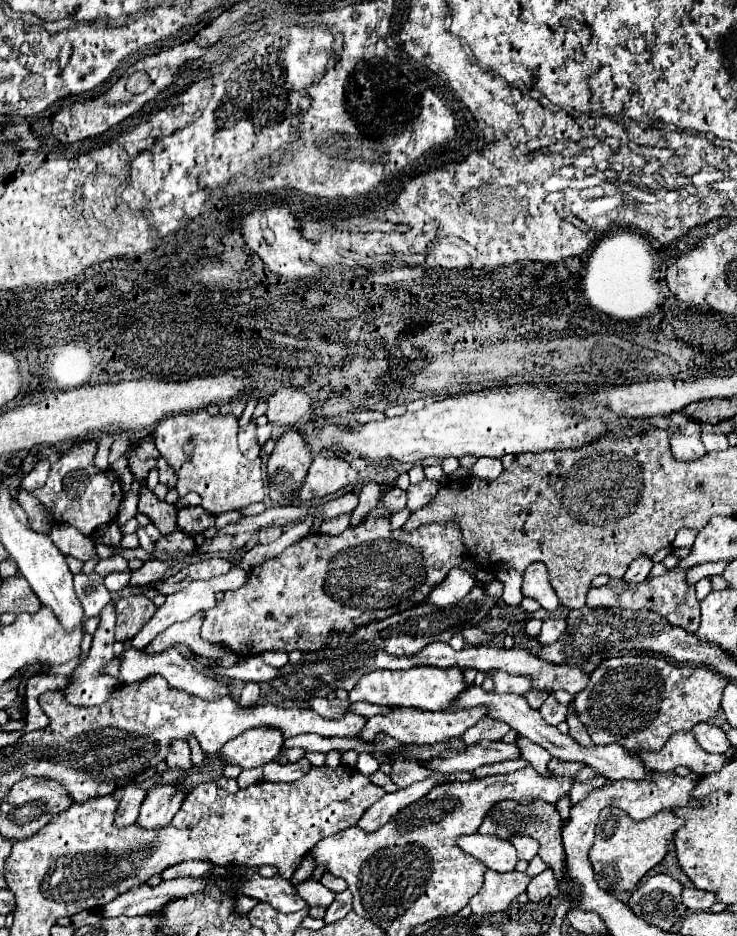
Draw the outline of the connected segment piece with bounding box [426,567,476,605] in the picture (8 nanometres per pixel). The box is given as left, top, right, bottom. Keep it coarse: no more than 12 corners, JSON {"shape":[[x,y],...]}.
{"shape":[[462,567],[426,597],[430,605],[454,605],[476,583]]}

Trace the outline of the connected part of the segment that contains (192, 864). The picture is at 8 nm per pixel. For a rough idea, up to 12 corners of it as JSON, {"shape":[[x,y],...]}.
{"shape":[[182,861],[162,877],[202,877],[216,865],[212,861]]}

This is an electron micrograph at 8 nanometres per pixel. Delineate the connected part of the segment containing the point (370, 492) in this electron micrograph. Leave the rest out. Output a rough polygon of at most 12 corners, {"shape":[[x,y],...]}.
{"shape":[[366,483],[350,525],[358,525],[378,505],[382,485]]}

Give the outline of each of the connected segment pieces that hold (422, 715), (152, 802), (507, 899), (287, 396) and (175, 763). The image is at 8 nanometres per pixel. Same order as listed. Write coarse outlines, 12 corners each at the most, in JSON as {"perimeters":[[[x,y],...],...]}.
{"perimeters":[[[392,709],[370,717],[362,739],[382,733],[400,745],[464,735],[488,709]],[[154,783],[136,823],[168,825],[186,791],[176,783]],[[486,871],[474,915],[504,911],[526,891],[526,873]],[[284,385],[268,400],[273,425],[293,425],[310,411],[302,387]],[[172,741],[168,767],[192,767],[188,743]]]}

